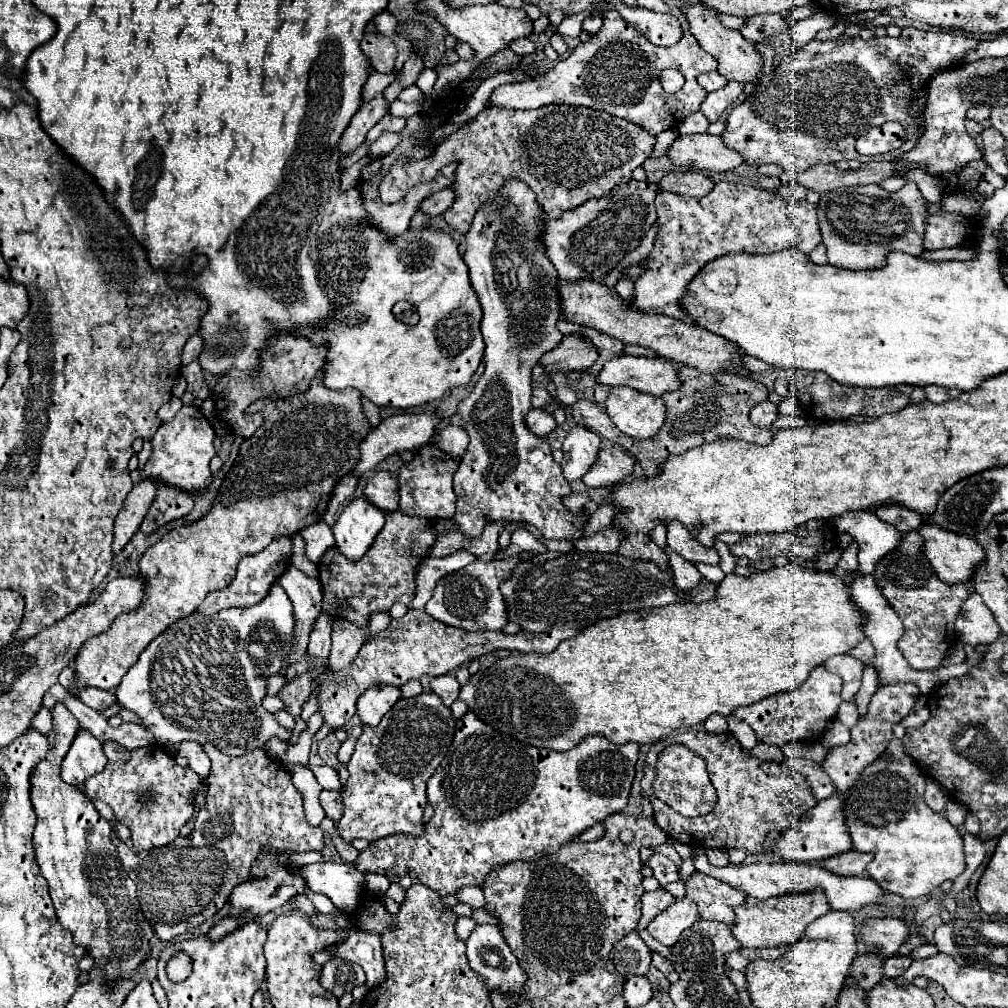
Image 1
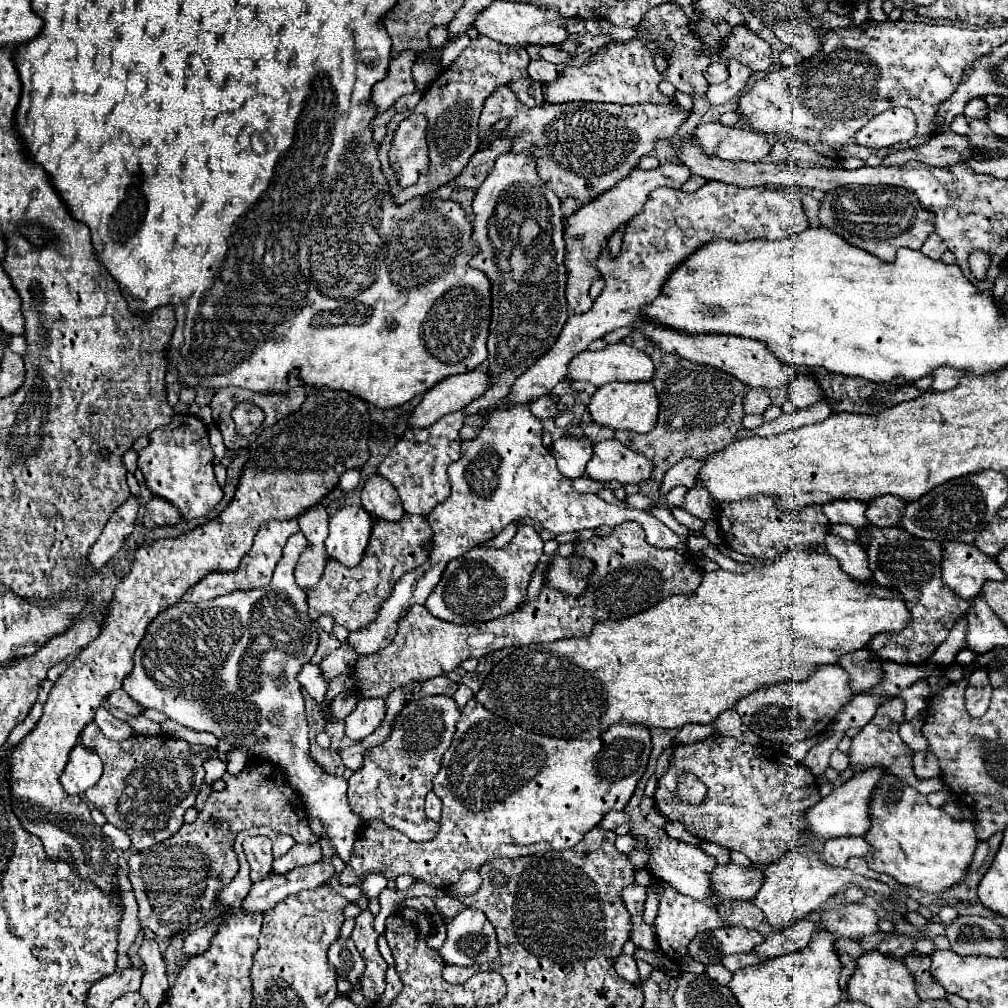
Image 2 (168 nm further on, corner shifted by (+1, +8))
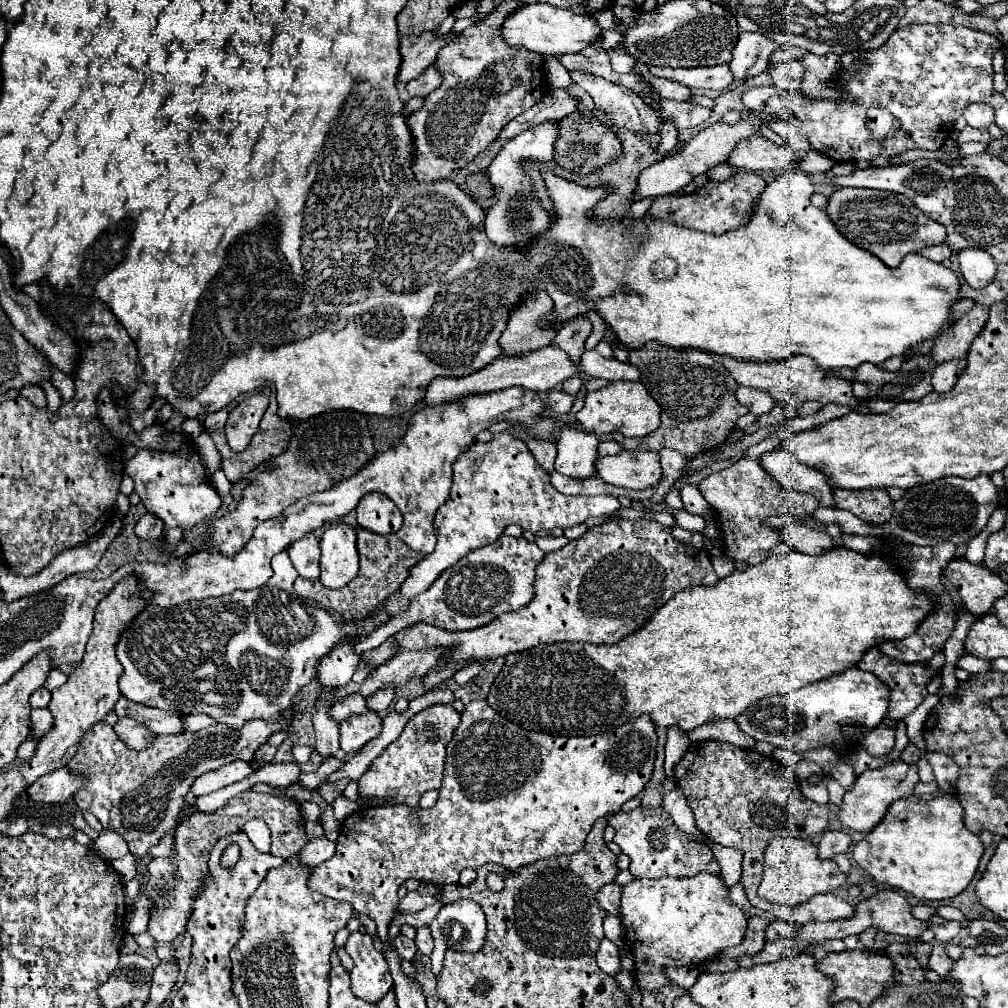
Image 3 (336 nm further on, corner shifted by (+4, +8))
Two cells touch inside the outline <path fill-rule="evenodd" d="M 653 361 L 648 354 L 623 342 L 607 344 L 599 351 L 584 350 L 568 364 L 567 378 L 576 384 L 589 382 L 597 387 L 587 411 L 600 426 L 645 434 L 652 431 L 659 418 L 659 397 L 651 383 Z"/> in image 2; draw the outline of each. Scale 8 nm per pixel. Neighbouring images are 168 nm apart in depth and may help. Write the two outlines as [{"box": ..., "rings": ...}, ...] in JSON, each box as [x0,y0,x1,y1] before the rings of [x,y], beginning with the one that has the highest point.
[{"box":[567,342,654,388],"rings":[[[618,342],[607,344],[606,347],[599,351],[584,350],[576,355],[568,364],[567,378],[574,384],[589,382],[600,388],[615,381],[651,381],[654,371],[653,361],[648,354],[644,354],[643,351],[639,351],[639,349],[635,349],[631,345]]]},{"box":[587,381,659,434],"rings":[[[615,381],[597,388],[591,396],[587,411],[591,419],[600,426],[612,430],[628,430],[645,434],[652,431],[659,418],[659,397],[651,381],[621,382]]]}]

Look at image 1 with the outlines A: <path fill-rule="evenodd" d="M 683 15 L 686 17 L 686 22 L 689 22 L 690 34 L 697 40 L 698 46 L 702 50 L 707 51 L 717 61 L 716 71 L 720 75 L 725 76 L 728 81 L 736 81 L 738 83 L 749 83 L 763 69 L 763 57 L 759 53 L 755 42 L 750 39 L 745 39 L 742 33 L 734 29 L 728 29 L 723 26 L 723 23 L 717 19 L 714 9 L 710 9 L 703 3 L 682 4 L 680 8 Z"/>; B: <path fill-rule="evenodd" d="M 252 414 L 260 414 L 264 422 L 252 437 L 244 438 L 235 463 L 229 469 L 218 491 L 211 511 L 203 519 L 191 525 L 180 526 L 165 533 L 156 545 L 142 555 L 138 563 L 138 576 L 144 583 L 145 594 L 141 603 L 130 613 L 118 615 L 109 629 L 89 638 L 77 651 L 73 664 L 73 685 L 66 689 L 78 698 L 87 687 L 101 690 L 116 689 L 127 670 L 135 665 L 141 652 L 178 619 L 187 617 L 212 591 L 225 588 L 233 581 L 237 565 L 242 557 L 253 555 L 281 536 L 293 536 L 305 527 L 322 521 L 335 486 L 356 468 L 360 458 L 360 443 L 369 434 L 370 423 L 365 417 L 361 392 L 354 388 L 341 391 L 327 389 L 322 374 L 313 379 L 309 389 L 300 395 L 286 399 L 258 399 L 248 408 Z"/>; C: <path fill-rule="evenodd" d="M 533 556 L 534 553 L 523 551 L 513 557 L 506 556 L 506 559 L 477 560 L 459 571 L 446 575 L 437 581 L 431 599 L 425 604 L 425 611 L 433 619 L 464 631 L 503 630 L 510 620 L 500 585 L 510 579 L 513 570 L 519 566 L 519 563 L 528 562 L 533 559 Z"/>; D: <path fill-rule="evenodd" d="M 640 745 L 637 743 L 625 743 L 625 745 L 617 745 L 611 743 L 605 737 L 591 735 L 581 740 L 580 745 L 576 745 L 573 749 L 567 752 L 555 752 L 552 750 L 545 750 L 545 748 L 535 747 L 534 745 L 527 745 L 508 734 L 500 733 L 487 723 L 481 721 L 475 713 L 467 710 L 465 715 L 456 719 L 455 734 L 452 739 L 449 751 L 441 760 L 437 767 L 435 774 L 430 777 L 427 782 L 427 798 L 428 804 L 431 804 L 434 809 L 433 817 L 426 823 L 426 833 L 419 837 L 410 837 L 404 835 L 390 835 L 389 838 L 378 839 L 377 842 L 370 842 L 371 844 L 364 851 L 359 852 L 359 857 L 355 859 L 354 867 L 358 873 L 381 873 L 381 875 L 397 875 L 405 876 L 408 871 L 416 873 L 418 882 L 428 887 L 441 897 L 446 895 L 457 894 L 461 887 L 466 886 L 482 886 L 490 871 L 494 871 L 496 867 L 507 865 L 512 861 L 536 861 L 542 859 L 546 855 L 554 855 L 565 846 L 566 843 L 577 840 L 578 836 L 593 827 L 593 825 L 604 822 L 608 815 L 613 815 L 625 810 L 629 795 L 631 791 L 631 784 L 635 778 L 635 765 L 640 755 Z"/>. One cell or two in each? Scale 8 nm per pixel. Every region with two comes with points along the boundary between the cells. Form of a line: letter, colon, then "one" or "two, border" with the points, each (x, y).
A: one
B: one
C: one
D: one

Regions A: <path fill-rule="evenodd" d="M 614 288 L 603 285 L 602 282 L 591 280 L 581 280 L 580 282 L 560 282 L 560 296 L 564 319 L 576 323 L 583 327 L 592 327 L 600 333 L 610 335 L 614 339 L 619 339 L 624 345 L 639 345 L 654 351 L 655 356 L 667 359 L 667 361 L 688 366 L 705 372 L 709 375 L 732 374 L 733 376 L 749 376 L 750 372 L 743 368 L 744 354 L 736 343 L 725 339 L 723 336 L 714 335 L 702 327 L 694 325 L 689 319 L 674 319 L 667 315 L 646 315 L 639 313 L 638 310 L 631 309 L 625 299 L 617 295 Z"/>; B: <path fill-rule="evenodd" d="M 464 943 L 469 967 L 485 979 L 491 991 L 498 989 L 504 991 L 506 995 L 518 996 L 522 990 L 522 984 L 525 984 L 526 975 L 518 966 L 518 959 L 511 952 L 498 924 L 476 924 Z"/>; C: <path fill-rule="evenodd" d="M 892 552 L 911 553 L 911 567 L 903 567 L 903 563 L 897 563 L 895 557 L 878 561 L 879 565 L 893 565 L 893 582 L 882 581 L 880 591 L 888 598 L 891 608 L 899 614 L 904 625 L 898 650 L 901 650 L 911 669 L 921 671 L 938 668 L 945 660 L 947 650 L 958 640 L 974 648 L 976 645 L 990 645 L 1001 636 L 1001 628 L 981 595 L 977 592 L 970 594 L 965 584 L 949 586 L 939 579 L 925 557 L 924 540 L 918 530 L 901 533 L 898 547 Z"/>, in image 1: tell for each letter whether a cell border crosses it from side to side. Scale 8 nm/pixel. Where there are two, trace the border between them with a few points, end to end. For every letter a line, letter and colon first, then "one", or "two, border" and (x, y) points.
A: one
B: one
C: two, border (969, 593), (954, 620), (954, 628), (958, 639)

